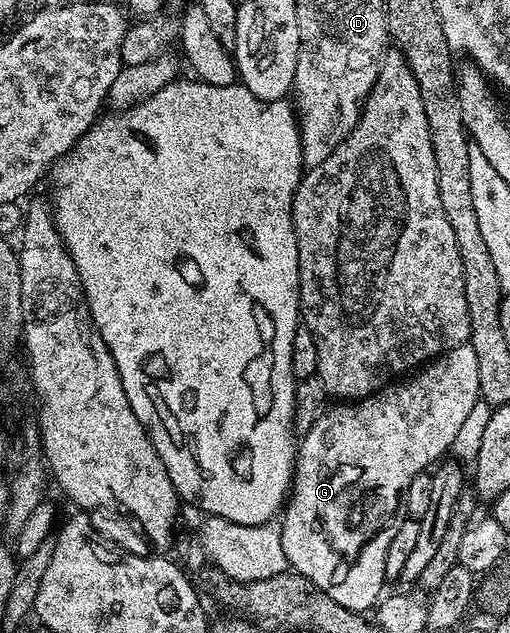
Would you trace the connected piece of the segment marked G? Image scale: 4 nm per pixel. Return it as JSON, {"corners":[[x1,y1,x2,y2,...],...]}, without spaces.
{"corners":[[469,343,441,353,419,371,399,383,385,385,368,397,325,408,314,427,299,438,292,488,282,510,284,522,278,525,289,566,326,591,334,603,342,603,342,607,355,613,371,610,381,596,386,551,390,551,390,539,394,539,394,531,400,526,402,498,410,487,410,479,435,466,441,460,439,457,451,450,466,415,480,398,478,355,474,355,474,347]]}

